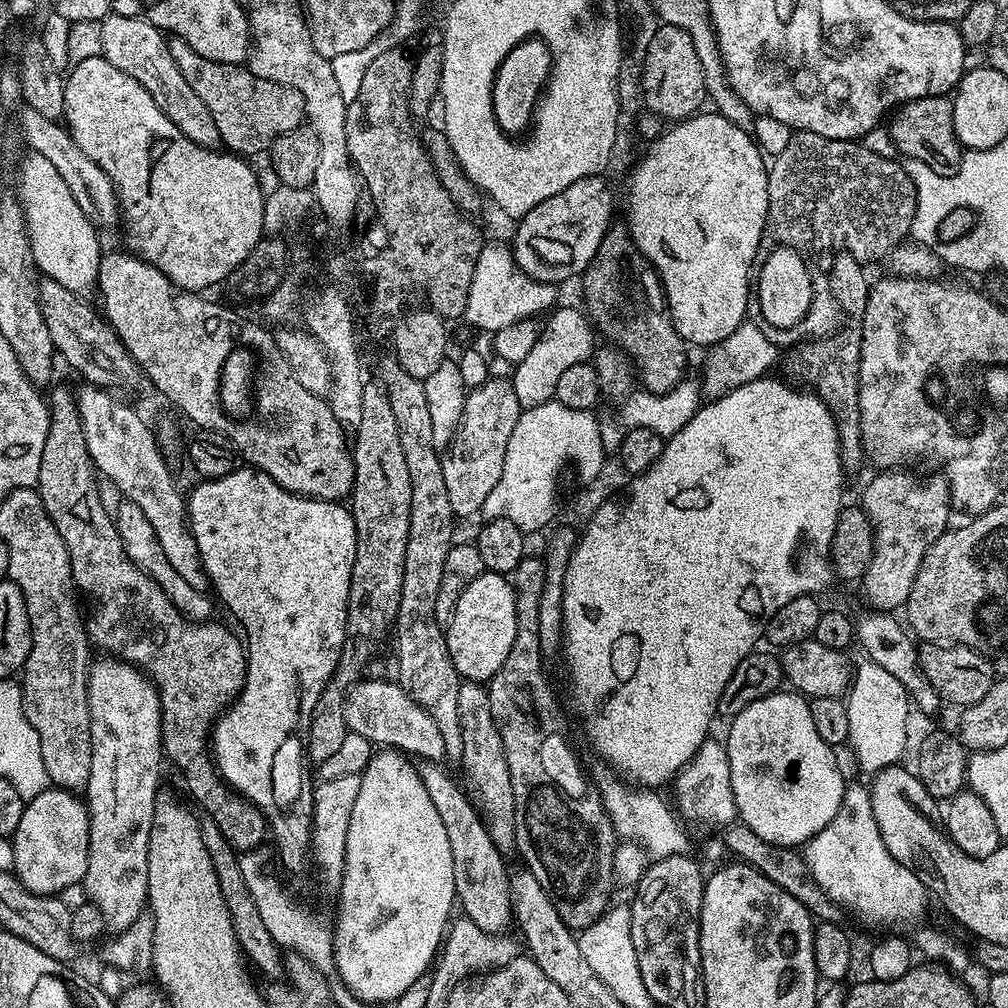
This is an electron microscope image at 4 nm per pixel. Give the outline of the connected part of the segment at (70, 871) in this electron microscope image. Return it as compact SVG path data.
M49 786L24 805L22 822L11 837L12 868L26 890L35 896L56 896L68 886L81 883L88 865L88 810L79 795Z

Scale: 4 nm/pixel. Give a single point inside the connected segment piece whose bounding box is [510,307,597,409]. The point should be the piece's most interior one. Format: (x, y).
(567, 340)

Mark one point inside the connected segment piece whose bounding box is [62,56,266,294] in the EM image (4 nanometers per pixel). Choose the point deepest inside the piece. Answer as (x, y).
(195, 215)

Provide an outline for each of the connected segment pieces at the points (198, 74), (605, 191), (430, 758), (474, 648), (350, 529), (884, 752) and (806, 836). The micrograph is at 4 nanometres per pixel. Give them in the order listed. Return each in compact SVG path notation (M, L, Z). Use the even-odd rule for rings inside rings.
M175 38L168 40L168 49L174 62L178 62L178 70L182 70L182 78L186 78L194 94L206 102L206 110L210 110L214 124L226 144L228 140L233 153L248 154L244 152L271 149L279 136L305 123L305 95L300 90L256 77L244 64L223 64L202 58L189 44Z
M603 175L587 176L585 180L566 186L554 198L538 202L519 221L518 240L522 247L529 248L540 260L557 264L560 268L583 270L594 258L602 238L613 227L612 192Z
M361 679L347 689L344 717L348 723L348 730L362 734L362 738L372 741L373 745L393 746L413 757L421 756L420 760L424 762L443 761L445 754L442 734L438 734L438 726L426 714L426 710L418 706L418 702L414 702L399 683L368 679Z
M487 570L480 573L478 578L474 578L462 590L462 594L458 598L458 602L454 606L452 616L446 621L446 635L450 658L453 659L454 668L458 670L461 681L464 682L487 682L492 679L494 674L498 674L498 670L502 666L502 662L506 662L506 654L510 654L510 646L514 646L514 634L516 633L516 611L514 610L514 602L516 601L516 592L512 589L509 577L498 572L489 572Z
M241 466L226 478L204 480L186 500L188 518L196 536L196 545L201 552L205 569L209 570L223 602L232 611L232 616L244 627L243 639L246 641L246 659L248 670L270 670L272 674L290 674L294 680L318 680L320 684L302 684L308 692L300 694L322 694L328 681L336 675L336 667L344 652L344 639L349 634L348 599L350 598L350 574L354 570L356 557L356 527L351 511L343 503L330 500L314 500L311 496L298 496L295 492L287 492L282 485L274 482L259 468Z
M873 667L864 677L851 685L846 696L848 706L847 747L856 751L856 760L864 768L879 770L900 764L900 755L908 744L908 708L910 699L902 682L879 667ZM860 680L860 681L859 681Z
M792 690L772 692L758 702L750 702L746 710L731 717L728 728L728 761L730 786L736 803L739 823L745 824L762 842L799 849L814 839L834 818L844 800L846 779L836 765L833 745L827 744L814 730L810 718L810 703L803 695Z

